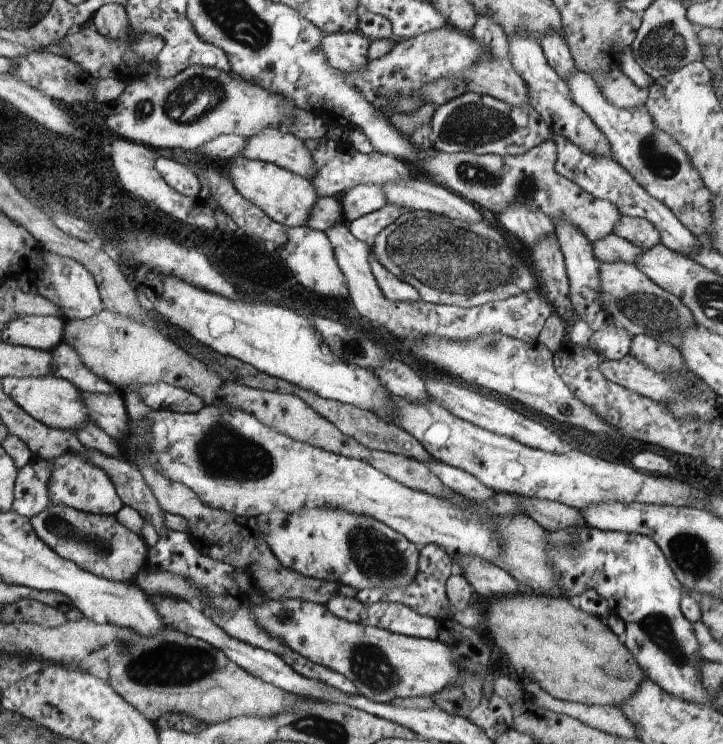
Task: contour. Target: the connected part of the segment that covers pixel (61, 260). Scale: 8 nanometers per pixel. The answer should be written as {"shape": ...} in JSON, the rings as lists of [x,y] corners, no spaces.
{"shape":[[[44,249],[43,251],[42,262],[44,262],[45,270],[41,272],[43,275],[37,282],[38,293],[60,308],[61,318],[66,322],[100,314],[104,308],[102,294],[99,292],[99,287],[92,273],[88,272],[83,264],[76,262],[73,258],[58,256],[58,254]]]}

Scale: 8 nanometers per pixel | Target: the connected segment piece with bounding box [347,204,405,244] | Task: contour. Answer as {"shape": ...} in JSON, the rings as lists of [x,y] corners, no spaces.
{"shape":[[[387,204],[370,214],[347,223],[347,225],[351,229],[352,236],[370,244],[382,232],[382,229],[392,224],[402,212],[405,212],[405,210],[401,206]]]}

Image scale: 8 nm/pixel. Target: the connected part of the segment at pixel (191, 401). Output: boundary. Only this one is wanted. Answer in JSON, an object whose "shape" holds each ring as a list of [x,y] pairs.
{"shape":[[[163,382],[150,384],[140,394],[153,409],[165,408],[177,413],[195,413],[205,405],[204,400],[195,393]]]}

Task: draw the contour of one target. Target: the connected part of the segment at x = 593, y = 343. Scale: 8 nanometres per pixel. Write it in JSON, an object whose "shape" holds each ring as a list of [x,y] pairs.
{"shape":[[[608,321],[604,328],[592,334],[588,347],[596,351],[601,360],[622,360],[631,352],[632,335],[612,321]]]}

